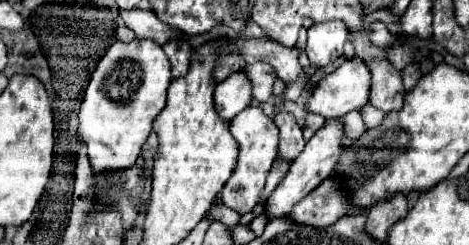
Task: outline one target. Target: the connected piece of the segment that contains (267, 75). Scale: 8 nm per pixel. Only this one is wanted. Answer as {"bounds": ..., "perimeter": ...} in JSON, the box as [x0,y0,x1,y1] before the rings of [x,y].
{"bounds":[242,63,278,103],"perimeter":[[[266,63],[244,65],[242,71],[248,73],[248,77],[250,77],[252,85],[254,85],[254,99],[258,103],[266,103],[272,97],[272,87],[274,87],[274,81],[278,79],[276,71]]]}

